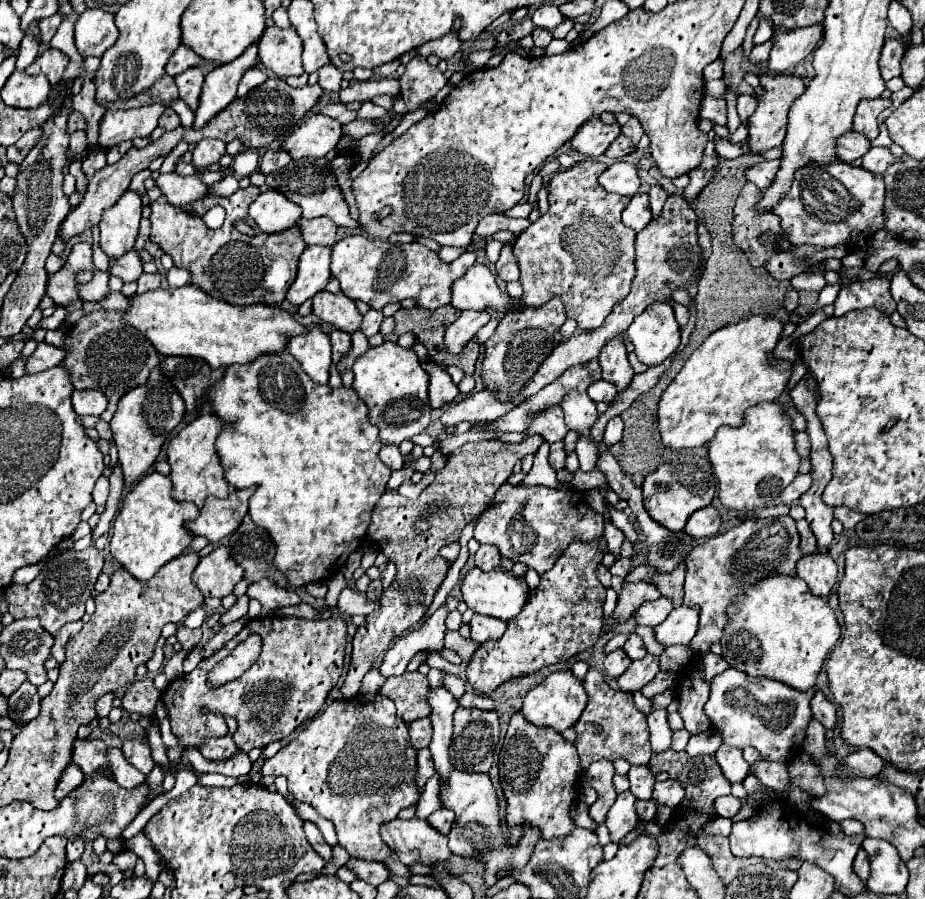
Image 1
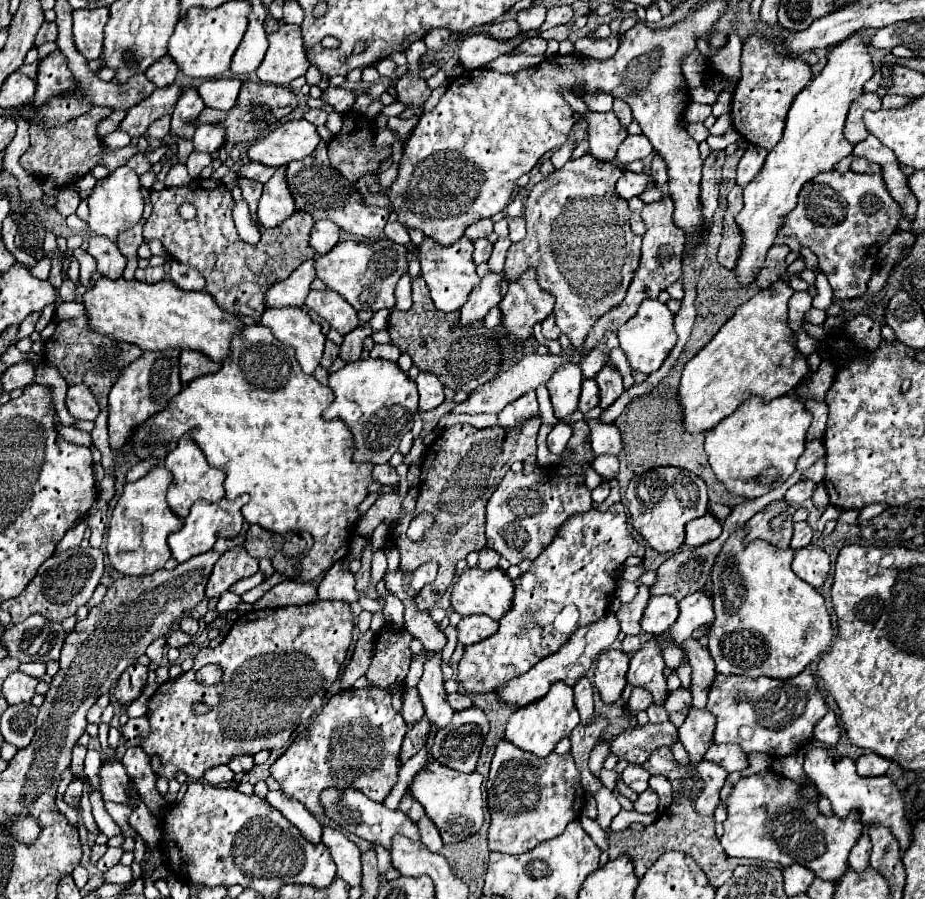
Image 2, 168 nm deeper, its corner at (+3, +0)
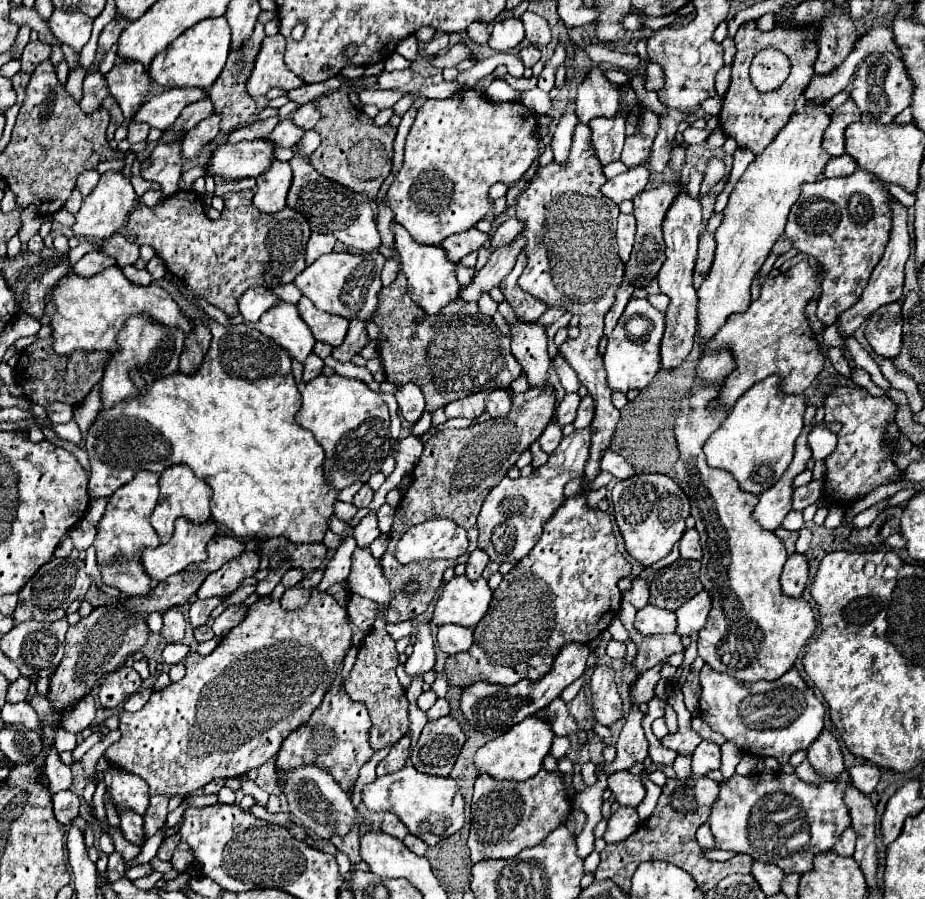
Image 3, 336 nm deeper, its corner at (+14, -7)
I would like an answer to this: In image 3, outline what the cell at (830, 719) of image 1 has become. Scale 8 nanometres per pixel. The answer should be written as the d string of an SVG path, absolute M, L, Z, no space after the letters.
M824 729L808 749L808 761L818 775L826 777L828 781L840 781L840 773L844 771L844 761L840 747L828 729Z

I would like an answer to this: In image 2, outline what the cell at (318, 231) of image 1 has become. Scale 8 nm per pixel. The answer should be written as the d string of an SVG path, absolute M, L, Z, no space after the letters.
M317 220L311 230L309 246L317 254L327 254L339 242L339 228L331 220Z

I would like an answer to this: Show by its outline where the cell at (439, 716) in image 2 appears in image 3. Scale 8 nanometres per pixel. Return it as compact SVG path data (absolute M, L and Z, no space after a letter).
M418 623L416 625L416 643L414 651L404 663L406 673L410 677L424 675L434 667L434 637L430 631L430 623Z

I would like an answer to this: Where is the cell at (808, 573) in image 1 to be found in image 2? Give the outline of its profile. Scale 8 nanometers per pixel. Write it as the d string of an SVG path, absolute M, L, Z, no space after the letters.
M819 546L801 548L799 552L795 552L791 568L807 584L811 584L813 588L821 588L829 574L829 554Z

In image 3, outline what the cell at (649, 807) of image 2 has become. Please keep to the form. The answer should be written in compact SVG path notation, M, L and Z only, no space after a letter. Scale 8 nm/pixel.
M618 807L610 819L608 819L608 827L606 827L606 833L604 833L604 841L606 843L618 843L618 841L624 841L626 837L630 837L636 827L638 827L638 813L636 809L632 807Z

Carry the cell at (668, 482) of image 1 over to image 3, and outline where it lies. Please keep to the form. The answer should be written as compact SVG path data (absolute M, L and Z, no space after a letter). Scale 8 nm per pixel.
M646 473L616 483L612 489L612 503L616 523L626 543L626 551L644 567L650 567L656 561L664 559L686 531L684 521L690 515L688 497L666 475Z

